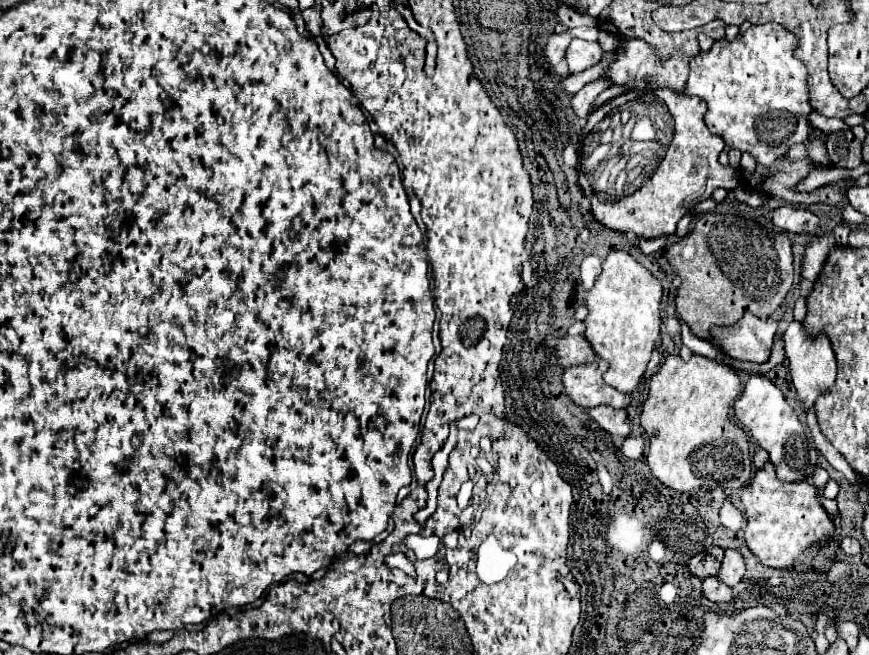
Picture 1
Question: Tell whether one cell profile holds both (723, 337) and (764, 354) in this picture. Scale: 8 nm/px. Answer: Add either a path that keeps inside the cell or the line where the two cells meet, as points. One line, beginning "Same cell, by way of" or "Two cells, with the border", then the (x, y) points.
Same cell, by way of (744, 339)

